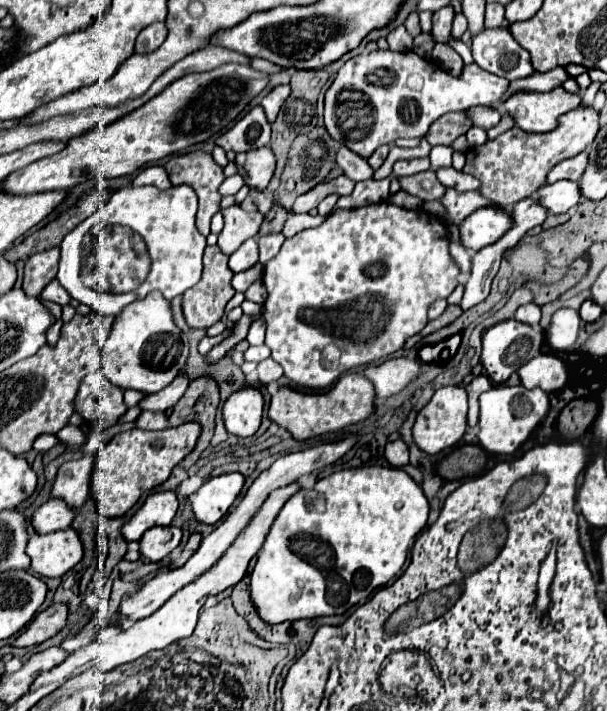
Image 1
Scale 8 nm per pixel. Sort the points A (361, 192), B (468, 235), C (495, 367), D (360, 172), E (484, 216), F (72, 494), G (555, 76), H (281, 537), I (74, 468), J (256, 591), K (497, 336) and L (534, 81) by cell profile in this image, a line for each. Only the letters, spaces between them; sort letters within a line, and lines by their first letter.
A
B E
C K
D
F I
G L
H J

